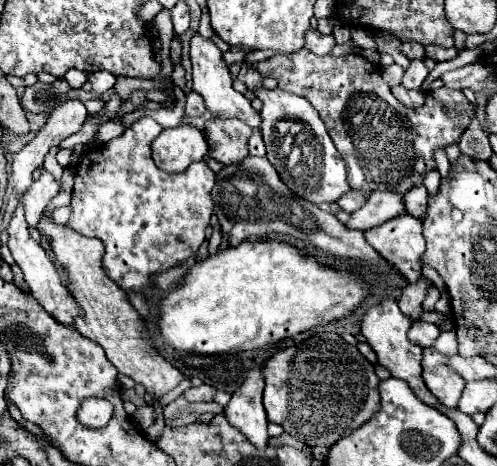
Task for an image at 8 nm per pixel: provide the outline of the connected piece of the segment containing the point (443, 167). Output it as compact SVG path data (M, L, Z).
M438 150L438 152L434 154L434 160L436 160L438 172L442 174L442 178L446 178L448 172L450 172L450 162L448 162L448 158L446 158L446 152L444 152L444 150Z

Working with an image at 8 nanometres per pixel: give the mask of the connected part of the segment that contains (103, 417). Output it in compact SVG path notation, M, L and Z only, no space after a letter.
M88 398L88 400L82 402L82 406L78 410L78 420L84 426L90 426L90 428L102 428L102 426L108 424L112 414L113 406L108 400Z

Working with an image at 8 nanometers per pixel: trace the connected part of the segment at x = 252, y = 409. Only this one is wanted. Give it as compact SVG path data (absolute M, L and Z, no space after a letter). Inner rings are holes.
M254 368L224 408L224 416L228 418L228 422L234 428L242 430L256 448L266 448L270 438L266 432L268 418L262 406L262 388L262 372L260 368Z

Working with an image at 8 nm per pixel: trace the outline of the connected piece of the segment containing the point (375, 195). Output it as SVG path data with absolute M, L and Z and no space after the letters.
M372 192L368 202L350 214L348 220L348 228L352 230L368 230L374 226L380 226L396 216L400 216L406 210L404 200L400 200L400 196L396 196L394 192Z

